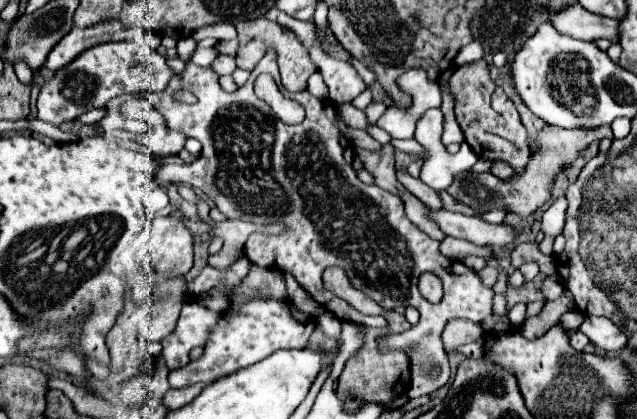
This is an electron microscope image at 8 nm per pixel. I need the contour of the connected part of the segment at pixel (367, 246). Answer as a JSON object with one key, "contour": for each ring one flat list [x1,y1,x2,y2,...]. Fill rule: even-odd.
{"contour":[[268,48,248,82,232,94,220,88,218,74,212,68,188,62,186,68,168,82,164,92,148,92,148,100,166,118,168,128,200,140,204,148,204,162,176,168,168,184,190,184,200,188,226,218,240,218,258,226,274,222,286,226,286,232,278,236,262,232,250,234,244,246,244,254,250,262,290,272,318,304,334,312,340,320,368,324,368,316,362,316,346,300,324,288,322,272,328,266,344,268,352,286,366,292,384,310,414,306,420,312,420,322,401,334,386,334,380,338,380,345,385,350,402,350,412,360,412,386,408,398,430,394,448,382,450,368,440,334,452,318,466,318,482,324,492,316,494,290,486,288,476,272,462,262,444,258,438,250,440,242,420,232,420,228,404,216,404,204,398,196,362,184,356,178,352,168,352,144,348,144,336,128,336,108,330,100,318,100,310,92,288,92,280,84,274,48],[262,72,272,74,286,98,298,100,304,106,306,118,302,124,284,124,272,108,254,94,254,80],[174,90,194,92,198,98,196,104,178,104,172,98],[424,272,432,272,442,280,444,296,438,304,426,302,418,290,418,278],[408,344,416,344,418,350,408,350],[434,364,440,366,440,374,436,376,432,376]]}

